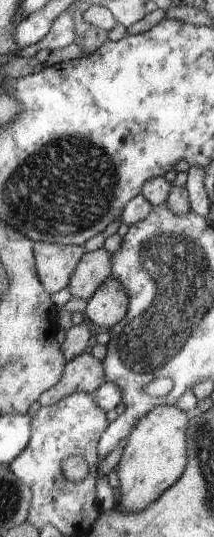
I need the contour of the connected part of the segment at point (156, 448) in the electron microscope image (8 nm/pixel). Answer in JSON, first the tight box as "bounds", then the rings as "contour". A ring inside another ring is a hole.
{"bounds":[117,404,192,514],"contour":[[[166,404],[155,407],[138,421],[117,467],[121,483],[118,493],[120,510],[130,514],[142,511],[178,483],[189,462],[187,431],[192,415],[176,405]]]}

